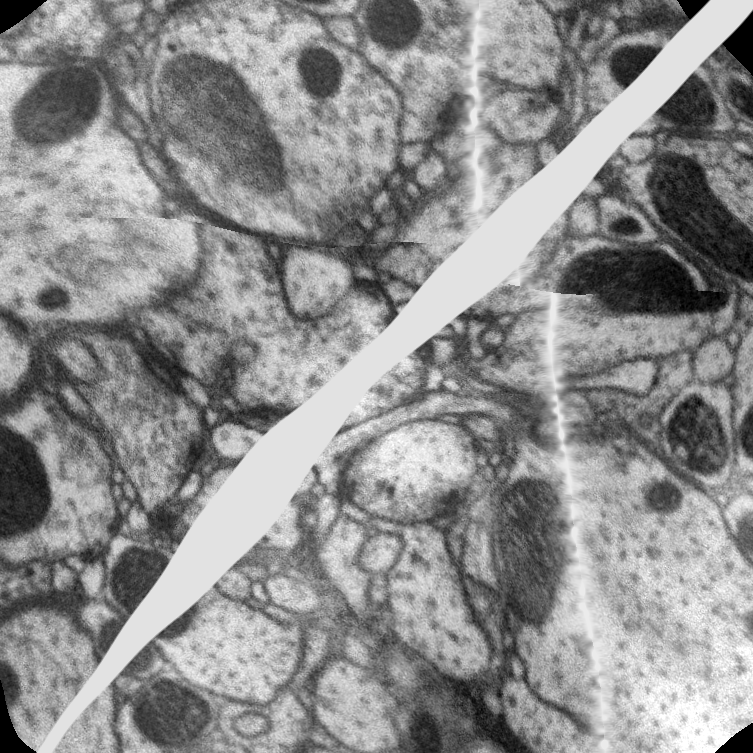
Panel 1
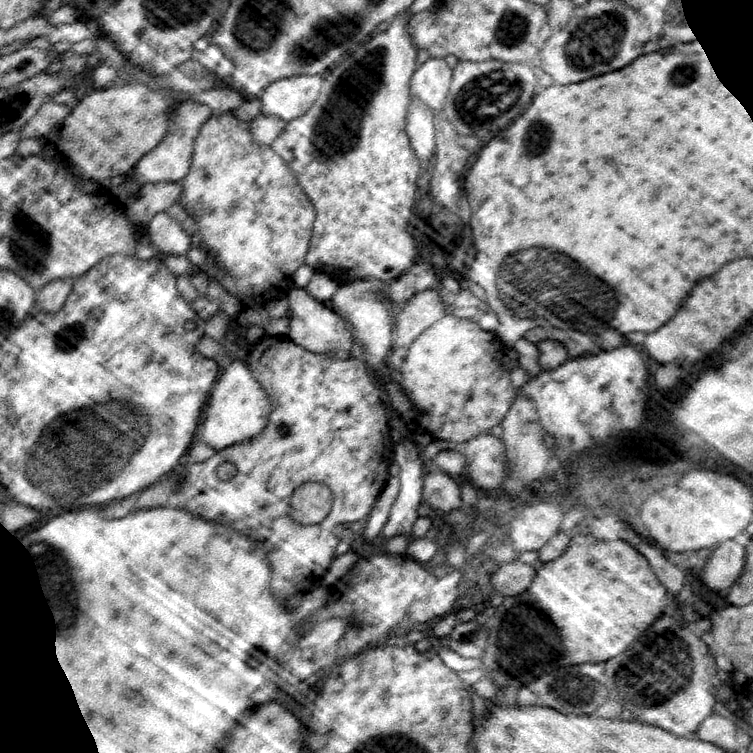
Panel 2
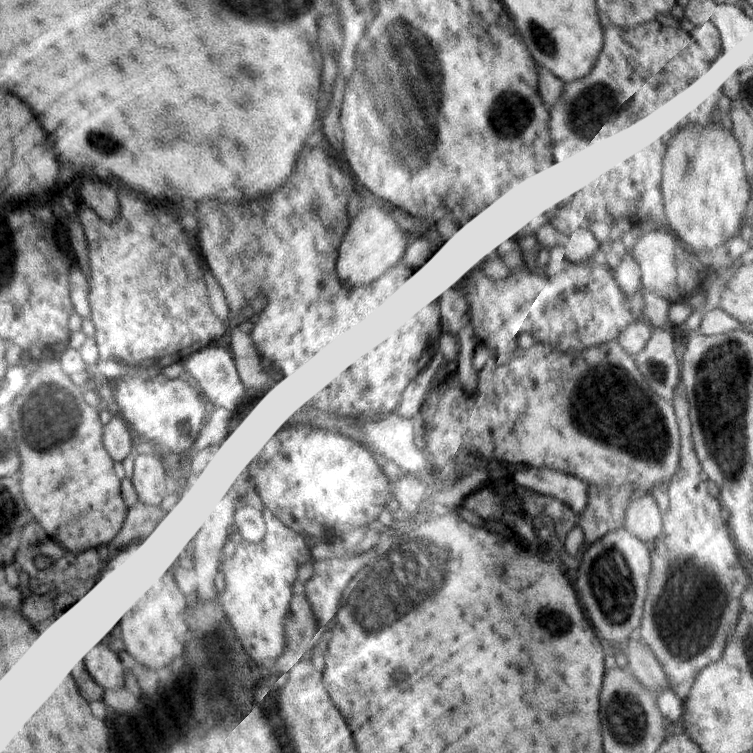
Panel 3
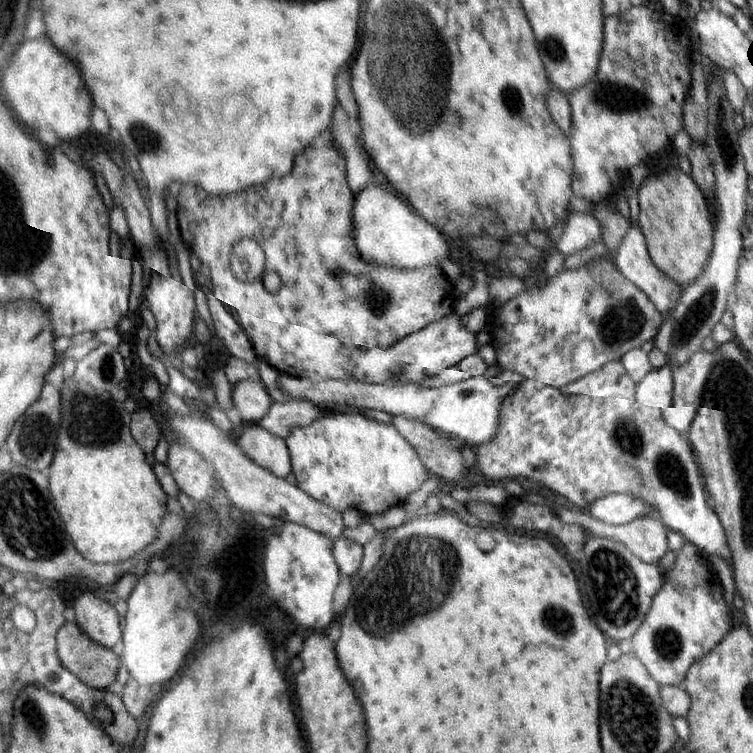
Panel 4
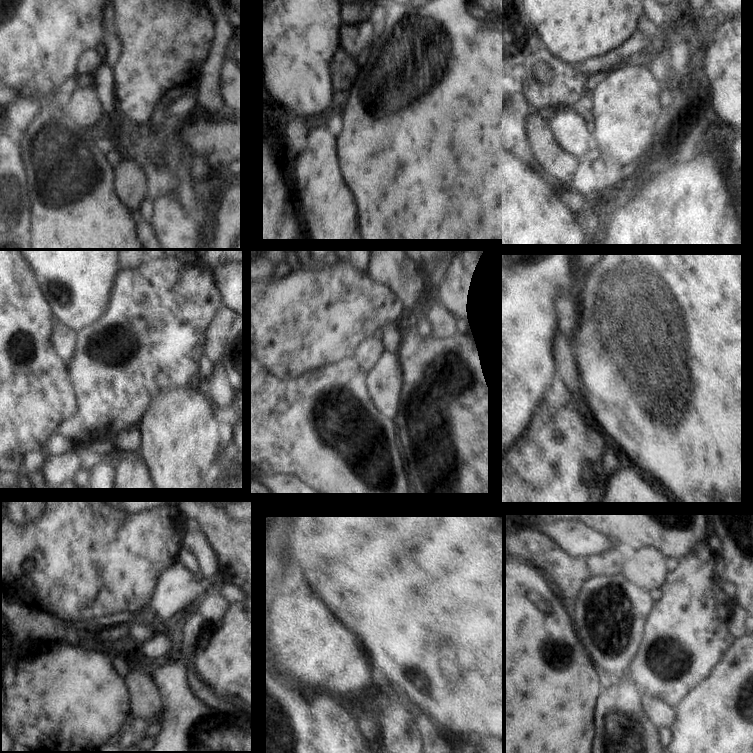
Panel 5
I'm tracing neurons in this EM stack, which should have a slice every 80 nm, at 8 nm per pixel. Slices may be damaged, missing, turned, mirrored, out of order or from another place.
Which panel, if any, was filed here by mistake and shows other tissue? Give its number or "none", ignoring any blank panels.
none

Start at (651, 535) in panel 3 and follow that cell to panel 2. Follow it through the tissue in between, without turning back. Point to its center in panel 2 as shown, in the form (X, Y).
(430, 81)

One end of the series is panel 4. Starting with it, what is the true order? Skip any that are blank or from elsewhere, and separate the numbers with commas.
4, 2, 5, 1, 3

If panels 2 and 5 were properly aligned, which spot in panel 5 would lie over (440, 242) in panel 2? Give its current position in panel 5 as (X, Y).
(213, 725)

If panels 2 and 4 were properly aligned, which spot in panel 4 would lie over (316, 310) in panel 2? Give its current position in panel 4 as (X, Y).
(452, 358)

